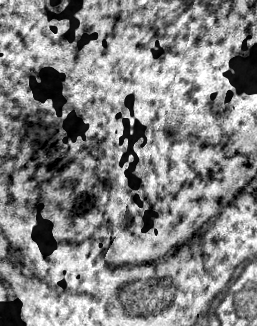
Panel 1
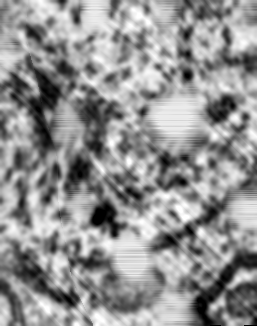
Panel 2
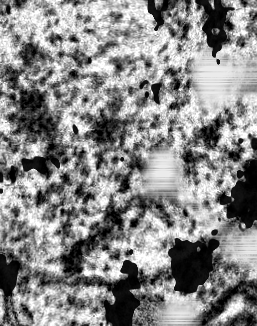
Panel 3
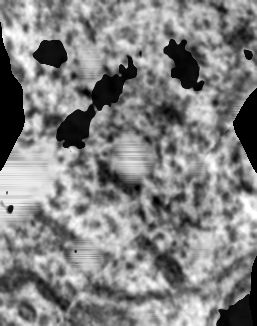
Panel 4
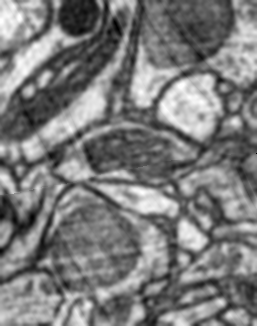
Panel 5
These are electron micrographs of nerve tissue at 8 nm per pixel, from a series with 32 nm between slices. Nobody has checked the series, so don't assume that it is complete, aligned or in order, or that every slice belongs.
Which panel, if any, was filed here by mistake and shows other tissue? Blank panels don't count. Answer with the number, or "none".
5

